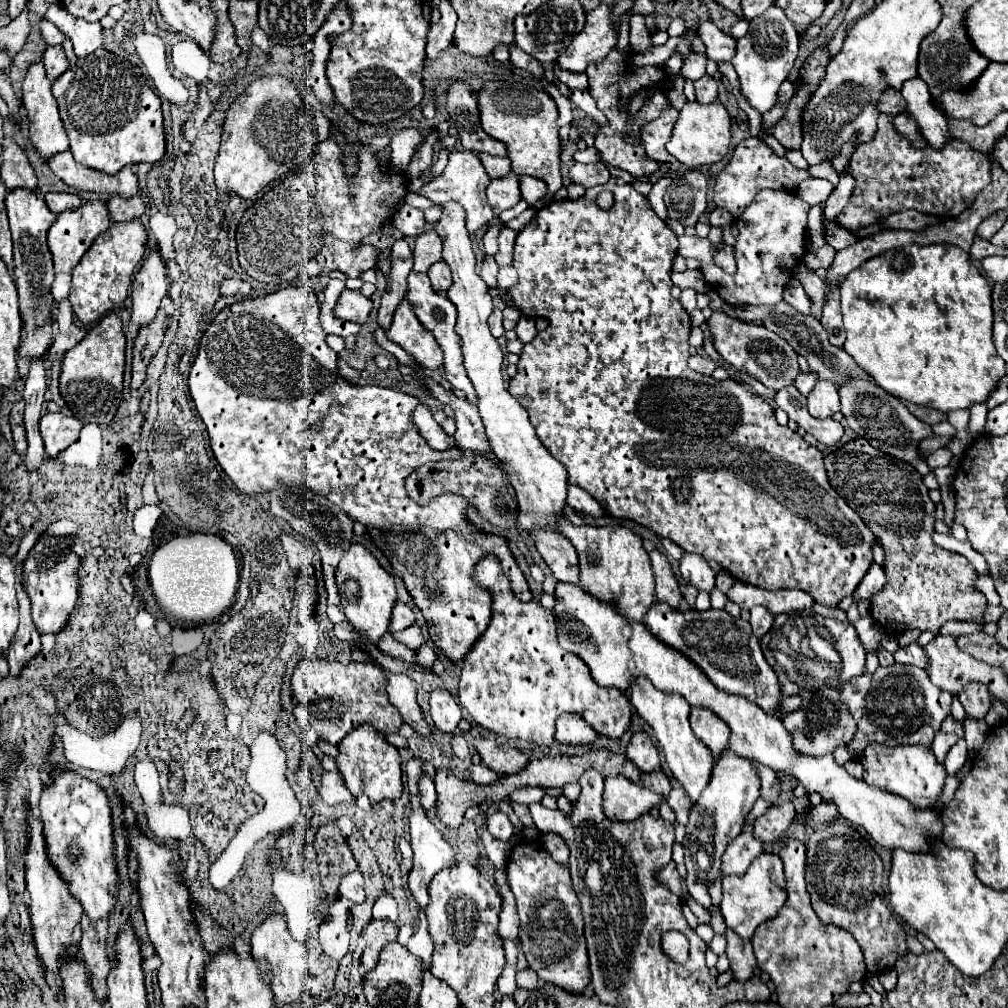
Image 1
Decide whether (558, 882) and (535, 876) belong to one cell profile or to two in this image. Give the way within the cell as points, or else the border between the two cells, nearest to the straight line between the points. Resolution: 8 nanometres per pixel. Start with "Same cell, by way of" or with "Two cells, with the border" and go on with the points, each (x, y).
Same cell, by way of (549, 870)

